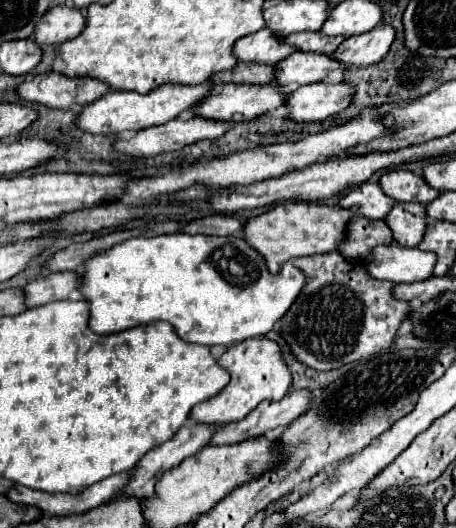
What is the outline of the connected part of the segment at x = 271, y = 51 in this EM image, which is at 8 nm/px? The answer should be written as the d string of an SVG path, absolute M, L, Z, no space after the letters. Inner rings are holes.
M262 28L254 34L248 34L234 44L234 56L242 62L258 62L258 64L270 64L282 62L292 54L292 46L284 44L280 36L272 34L270 30Z

